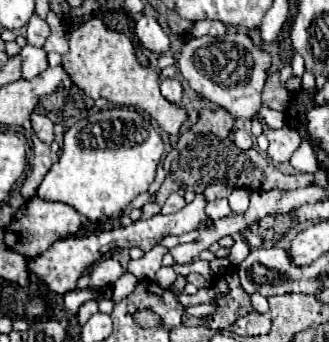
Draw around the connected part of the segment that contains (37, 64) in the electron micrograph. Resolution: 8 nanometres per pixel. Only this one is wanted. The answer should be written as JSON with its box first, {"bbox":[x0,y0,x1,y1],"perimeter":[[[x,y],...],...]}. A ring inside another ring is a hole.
{"bbox":[20,44,48,80],"perimeter":[[[30,44],[22,48],[20,52],[22,58],[22,78],[24,80],[32,80],[36,78],[40,72],[44,72],[48,68],[48,60],[46,60],[46,52],[42,48],[32,48]]]}

